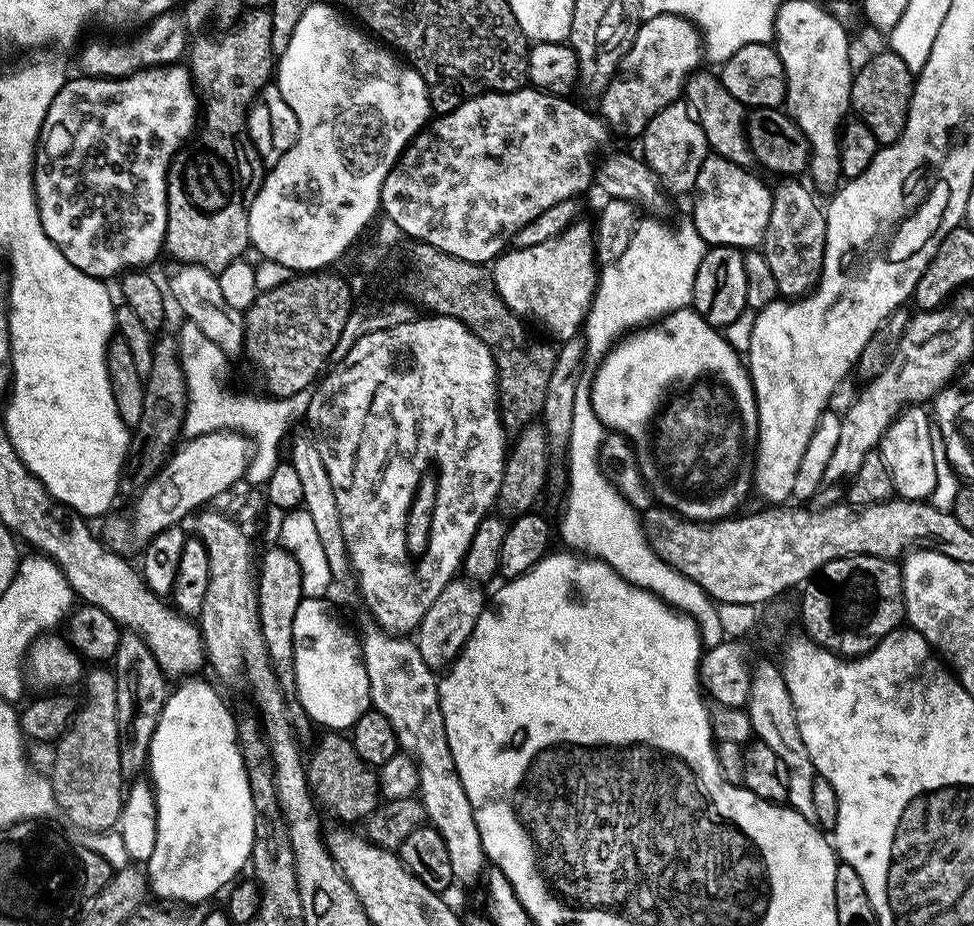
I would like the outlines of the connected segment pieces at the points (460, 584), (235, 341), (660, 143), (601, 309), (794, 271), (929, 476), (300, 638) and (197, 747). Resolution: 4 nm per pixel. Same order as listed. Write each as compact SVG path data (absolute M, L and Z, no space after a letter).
M457 578L449 582L438 598L434 598L434 606L426 610L420 627L414 633L416 649L422 654L422 662L426 662L426 666L444 670L460 655L470 634L474 634L474 626L478 626L478 618L486 607L486 592L484 596L480 588L483 587L475 580Z
M180 264L172 272L166 288L170 293L170 300L173 305L180 307L183 319L187 323L198 326L218 350L222 350L229 358L238 357L244 351L244 312L241 309L229 306L226 297L222 294L220 277L215 272L206 270L202 266L193 264Z
M687 103L668 104L646 126L642 137L644 152L642 159L650 166L650 170L660 181L665 193L680 196L683 192L691 193L698 182L698 170L702 170L702 162L710 155L706 142L706 134L688 109Z
M650 218L641 219L622 256L599 271L592 307L582 329L585 365L600 365L609 350L630 331L689 307L694 278L707 249L708 245L691 224L674 229Z
M784 178L779 181L780 185L772 188L770 222L762 245L766 263L770 265L774 282L778 282L780 296L784 298L806 296L815 288L824 265L824 251L830 243L829 217L828 220L824 217L823 210L812 197L813 189L802 181L800 178Z
M909 406L896 415L884 437L880 439L879 453L886 470L890 470L893 493L901 500L927 501L936 485L934 470L934 424L929 413L920 406Z
M305 598L294 614L294 638L292 639L292 674L296 684L296 696L310 719L321 724L324 730L348 730L372 708L370 678L366 678L364 650L359 635L355 636L344 625L344 620L328 605L324 598Z
M200 678L185 679L183 682L177 683L180 684L177 688L175 685L169 691L168 701L164 703L164 709L158 718L158 726L154 732L154 738L150 742L148 763L146 765L146 772L149 772L147 775L150 777L154 793L154 815L157 826L154 852L146 859L146 875L150 885L150 892L153 897L161 896L164 899L161 901L175 902L180 906L191 906L211 901L210 898L215 892L222 891L221 893L223 893L241 875L239 872L243 868L245 871L249 867L252 858L252 847L254 846L254 822L256 821L256 807L252 801L252 791L246 778L244 759L240 753L240 746L236 742L235 717L228 713L228 708L224 705L223 698L206 681L196 679Z

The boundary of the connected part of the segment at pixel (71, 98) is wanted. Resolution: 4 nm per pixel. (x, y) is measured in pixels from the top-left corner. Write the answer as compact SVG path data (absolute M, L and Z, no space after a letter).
M174 63L174 64L169 64L169 65L167 65L167 66L165 66L165 67L163 67L163 68L144 68L144 69L142 69L142 71L141 71L141 72L135 72L135 73L134 73L134 74L130 74L130 75L129 75L129 76L123 76L123 77L122 77L122 78L118 78L118 79L117 79L117 80L103 80L103 79L102 79L102 78L101 78L101 76L86 76L86 75L83 75L83 74L80 74L80 75L77 75L77 77L78 77L78 78L77 78L77 80L72 80L72 78L68 78L68 79L65 79L65 82L64 82L64 85L62 85L62 86L61 86L61 88L60 88L60 89L59 89L59 90L58 90L58 94L57 94L57 95L56 95L56 97L55 97L55 98L54 98L54 102L50 102L50 110L49 110L49 111L48 111L48 113L47 113L47 114L46 114L46 118L45 118L45 119L44 119L44 125L43 125L43 126L42 126L42 130L41 130L41 131L40 131L40 139L39 139L39 141L38 141L38 143L37 143L37 146L36 146L36 163L35 163L35 165L34 165L34 167L33 167L33 170L32 170L32 181L33 181L33 182L34 182L34 190L35 190L35 191L36 191L36 205L37 205L37 206L38 206L38 214L39 214L39 215L40 215L40 217L41 217L41 218L42 218L42 230L46 230L46 238L50 238L50 242L54 242L54 246L58 246L58 250L62 250L62 254L66 254L66 262L70 262L70 266L74 266L74 267L75 267L75 268L77 268L77 269L78 269L78 270L82 270L82 274L90 274L90 275L91 275L91 276L93 276L93 278L94 278L94 279L96 279L96 280L102 280L102 281L105 281L105 282L108 282L108 281L111 281L111 279L110 279L110 278L111 278L111 276L116 276L116 275L117 275L117 276L116 276L116 277L119 277L119 276L120 276L120 275L121 275L121 274L123 274L123 273L125 273L125 272L127 272L127 271L129 271L129 270L144 270L144 269L147 269L147 268L148 268L148 267L149 267L149 266L152 266L152 265L148 265L148 264L152 264L152 263L154 263L154 262L155 262L155 260L156 260L156 259L158 259L158 258L159 258L159 256L160 256L160 252L161 252L161 256L162 256L162 249L163 249L163 248L164 248L164 235L165 235L165 234L166 234L166 226L167 226L167 225L168 225L168 167L169 167L169 166L170 166L170 165L172 165L172 159L173 159L173 158L175 158L175 156L176 156L176 154L177 154L177 152L179 152L179 151L180 151L180 149L181 149L181 148L183 148L183 147L185 147L185 145L187 145L187 144L188 144L188 143L189 143L189 141L191 141L191 140L192 140L192 139L193 139L193 136L194 136L194 133L195 133L195 132L196 132L196 131L197 131L197 128L198 128L198 93L197 93L197 91L196 91L196 89L195 89L195 87L194 87L194 85L193 85L193 82L192 82L192 74L191 74L191 71L189 71L189 69L188 69L188 68L187 68L187 67L184 67L184 66L181 66L181 65L180 65L180 64L179 64L179 63Z

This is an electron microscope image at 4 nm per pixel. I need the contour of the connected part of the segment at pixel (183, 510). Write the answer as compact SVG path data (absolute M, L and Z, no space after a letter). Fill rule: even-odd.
M211 432L185 439L161 466L160 473L139 489L140 497L132 508L133 538L153 540L162 530L177 527L184 522L180 520L211 505L218 494L235 489L236 483L245 479L249 459L250 441L238 432Z

